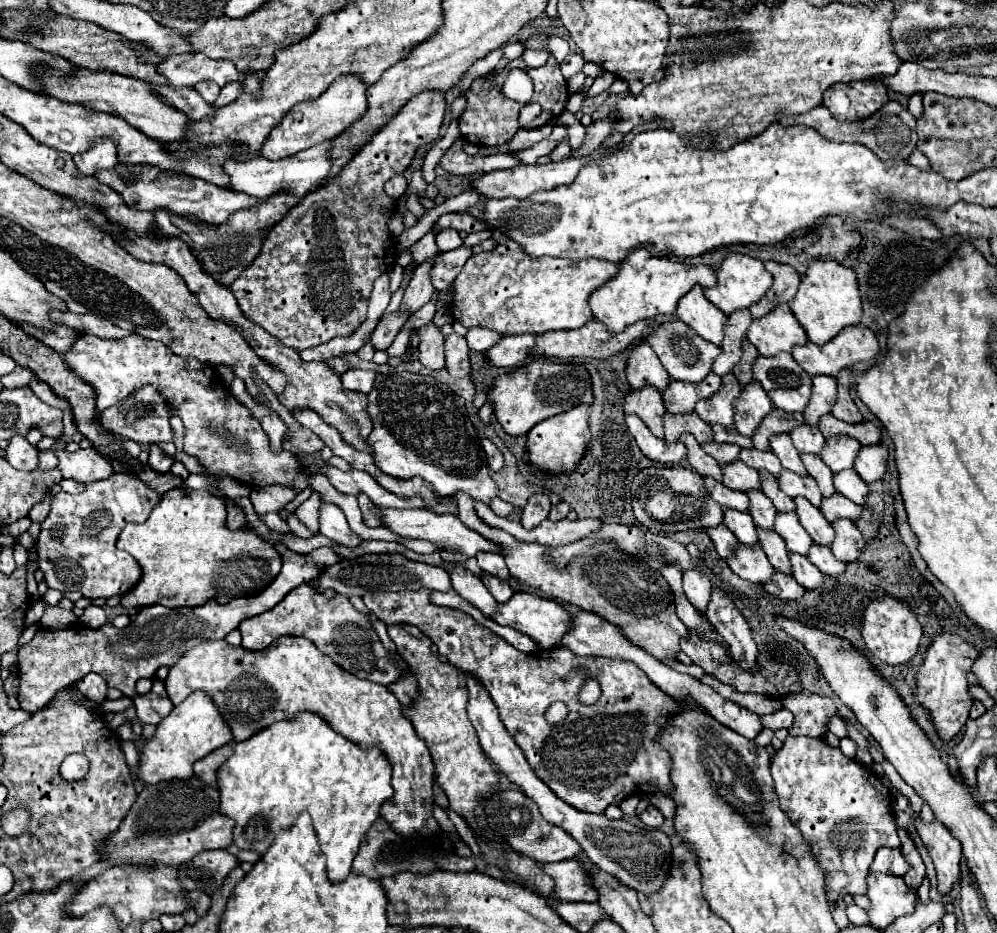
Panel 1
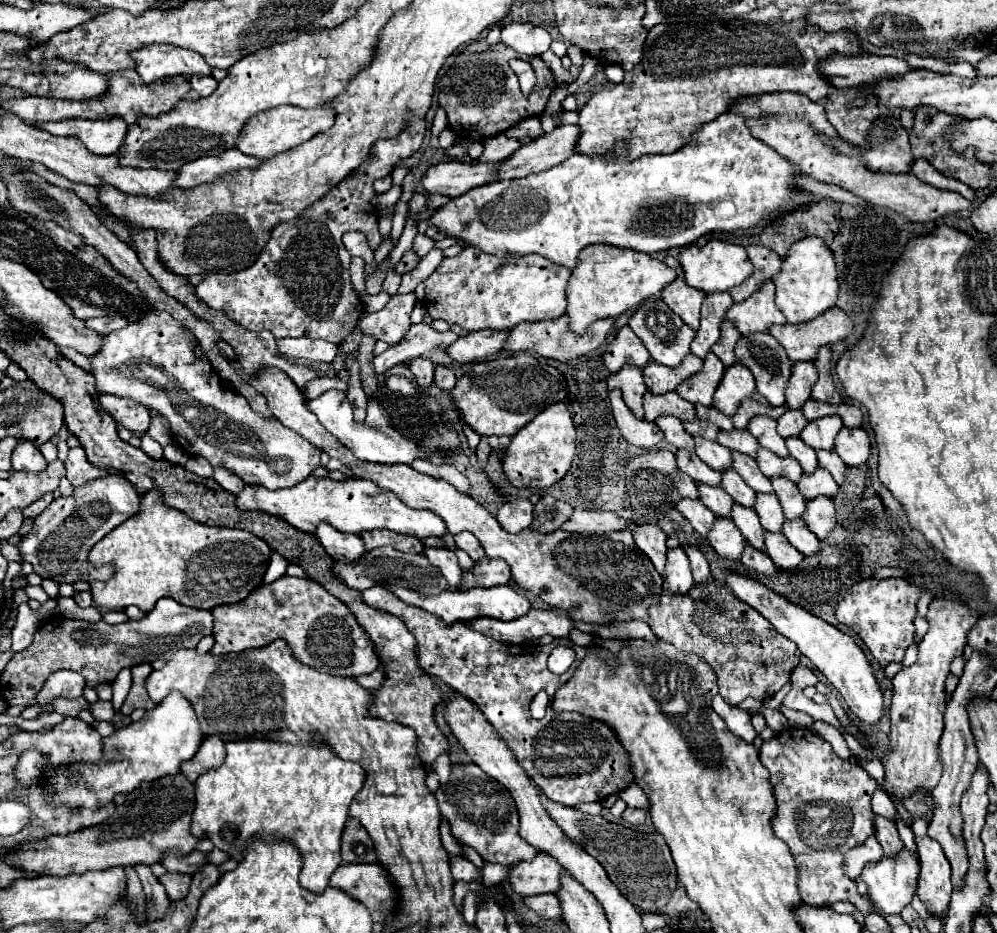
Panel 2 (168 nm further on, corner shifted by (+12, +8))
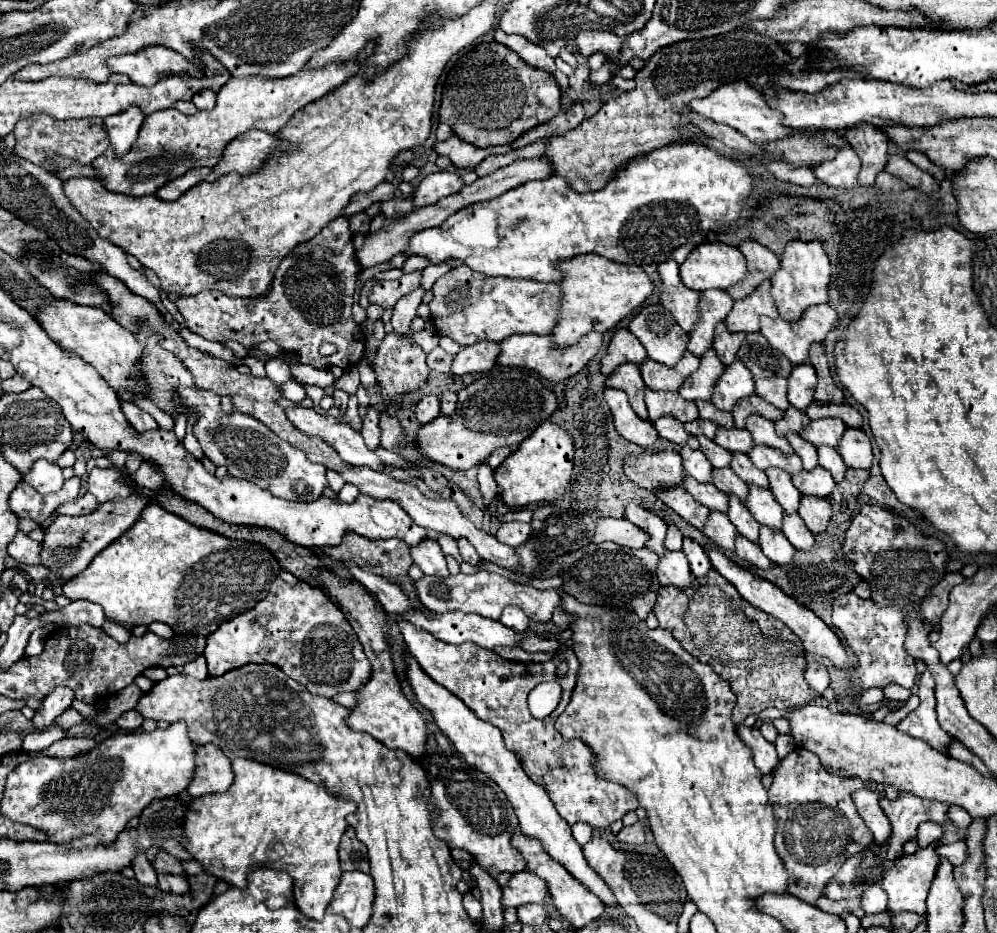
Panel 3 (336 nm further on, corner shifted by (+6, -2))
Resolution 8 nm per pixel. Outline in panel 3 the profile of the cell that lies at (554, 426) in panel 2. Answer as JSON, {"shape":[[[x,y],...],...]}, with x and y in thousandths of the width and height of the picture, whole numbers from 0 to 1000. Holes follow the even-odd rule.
{"shape":[[[548,450],[536,465],[532,465],[499,502],[495,508],[502,521],[502,532],[510,542],[528,542],[536,538],[554,538],[568,527],[576,504],[576,469],[562,454]]]}

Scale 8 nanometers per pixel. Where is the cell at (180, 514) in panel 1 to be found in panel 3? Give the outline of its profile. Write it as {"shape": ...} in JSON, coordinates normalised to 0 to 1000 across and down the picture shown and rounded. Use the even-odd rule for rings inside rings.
{"shape":[[[158,540],[144,544],[140,557],[114,583],[100,592],[92,605],[62,628],[70,643],[90,643],[104,652],[106,662],[120,669],[152,669],[164,667],[177,680],[205,680],[215,677],[223,667],[253,654],[271,632],[271,626],[281,615],[281,605],[275,594],[257,581],[231,579],[211,568],[189,562],[177,551],[166,549]]]}

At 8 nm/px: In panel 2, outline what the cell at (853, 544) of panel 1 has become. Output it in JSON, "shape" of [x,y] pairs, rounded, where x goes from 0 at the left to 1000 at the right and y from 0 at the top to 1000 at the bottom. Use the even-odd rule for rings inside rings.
{"shape":[[[820,532],[808,538],[808,547],[804,551],[804,557],[816,570],[822,579],[826,579],[839,564],[839,549],[837,540],[828,532]]]}

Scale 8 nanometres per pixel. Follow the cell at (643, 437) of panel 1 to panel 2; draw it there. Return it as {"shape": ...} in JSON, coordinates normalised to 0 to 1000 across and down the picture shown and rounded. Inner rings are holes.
{"shape":[[[620,416],[610,418],[610,427],[612,427],[612,435],[614,435],[618,457],[620,457],[622,465],[632,476],[642,478],[642,480],[658,480],[666,472],[666,465],[662,465],[662,461],[660,461],[660,457],[656,452],[640,450],[632,442],[632,437],[626,433],[624,420]]]}

